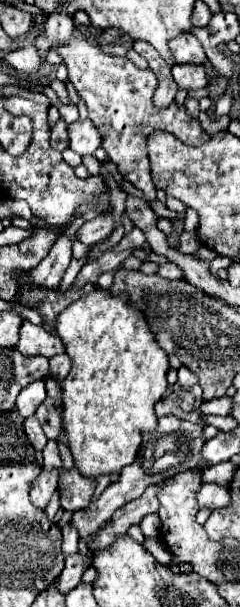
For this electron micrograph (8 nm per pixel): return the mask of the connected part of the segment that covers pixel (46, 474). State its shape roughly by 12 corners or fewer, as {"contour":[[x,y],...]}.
{"contour":[[58,469],[44,471],[30,489],[30,499],[44,509],[58,487]]}

